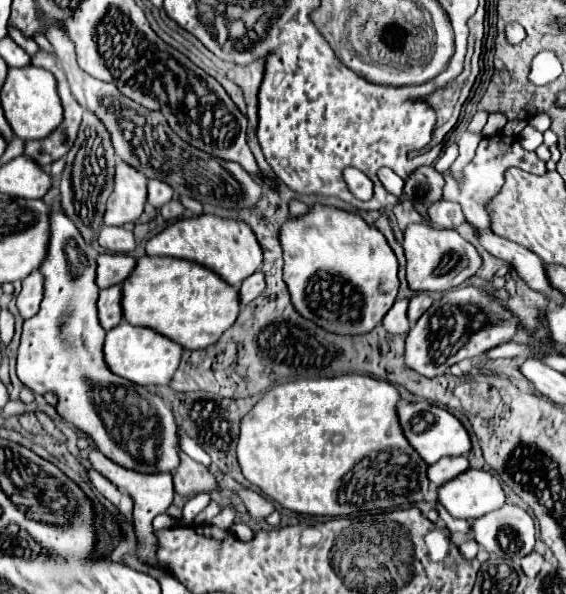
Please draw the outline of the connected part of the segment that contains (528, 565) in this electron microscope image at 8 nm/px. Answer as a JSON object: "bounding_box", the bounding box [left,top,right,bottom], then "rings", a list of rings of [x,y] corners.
{"bounding_box":[521,552,543,578],"rings":[[[531,552],[527,554],[523,560],[521,560],[521,566],[523,566],[523,572],[529,576],[529,578],[535,578],[543,566],[543,556],[537,554],[537,552]]]}

